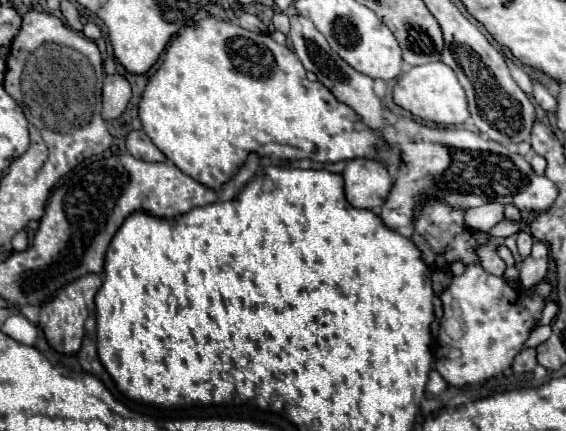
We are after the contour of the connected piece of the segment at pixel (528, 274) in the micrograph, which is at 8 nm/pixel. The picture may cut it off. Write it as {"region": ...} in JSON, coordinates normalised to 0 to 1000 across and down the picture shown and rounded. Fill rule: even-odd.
{"region":[[[947,561],[940,575],[940,589],[933,599],[926,599],[922,613],[912,608],[912,617],[919,622],[919,654],[922,654],[922,673],[929,682],[940,682],[947,659],[954,650],[961,650],[965,626],[968,626],[968,575],[958,561]]]}

